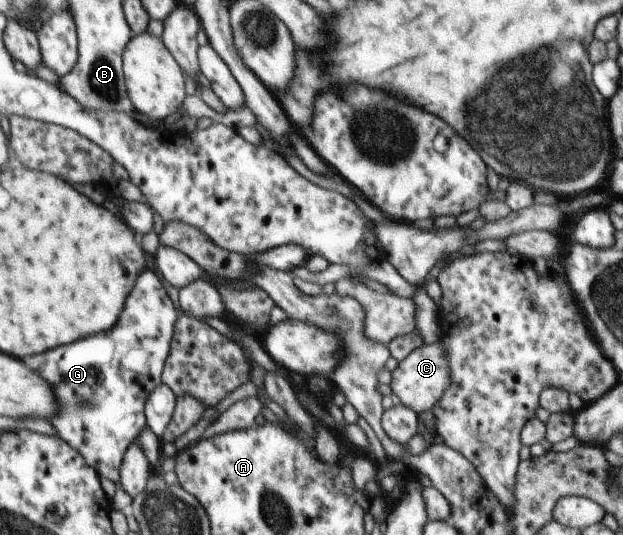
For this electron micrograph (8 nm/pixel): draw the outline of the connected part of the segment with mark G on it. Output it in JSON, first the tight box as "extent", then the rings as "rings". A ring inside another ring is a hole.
{"extent":[26,270,179,515],"rings":[[[148,270],[142,273],[138,279],[138,287],[130,295],[129,304],[118,325],[110,329],[110,333],[98,333],[94,337],[82,339],[74,345],[64,345],[62,349],[54,349],[50,353],[26,357],[28,365],[42,374],[54,385],[58,399],[60,399],[60,413],[52,417],[58,435],[65,438],[86,457],[90,465],[98,470],[103,477],[113,479],[118,483],[118,491],[114,498],[113,507],[126,515],[135,513],[133,505],[136,499],[126,491],[122,485],[122,466],[125,457],[134,441],[137,441],[141,433],[149,427],[149,417],[146,413],[146,405],[150,397],[164,385],[164,372],[170,354],[173,352],[175,339],[177,337],[179,316],[176,305],[166,291],[162,279],[156,275],[156,271]]]}

